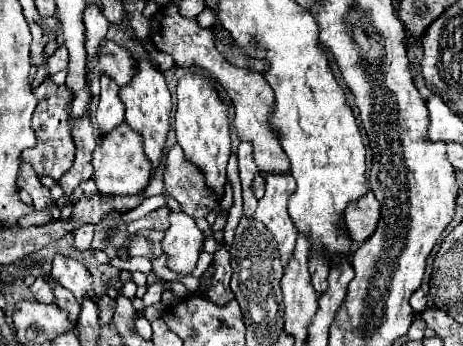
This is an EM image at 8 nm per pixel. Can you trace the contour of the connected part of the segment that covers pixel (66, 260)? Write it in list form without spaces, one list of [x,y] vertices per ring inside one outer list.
[[[56,253],[54,261],[52,261],[52,273],[50,275],[62,287],[70,289],[74,293],[74,297],[78,299],[78,303],[82,303],[82,299],[86,295],[96,299],[94,287],[92,287],[92,277],[90,277],[88,269],[82,263],[74,261],[70,257],[64,257],[62,253]]]

